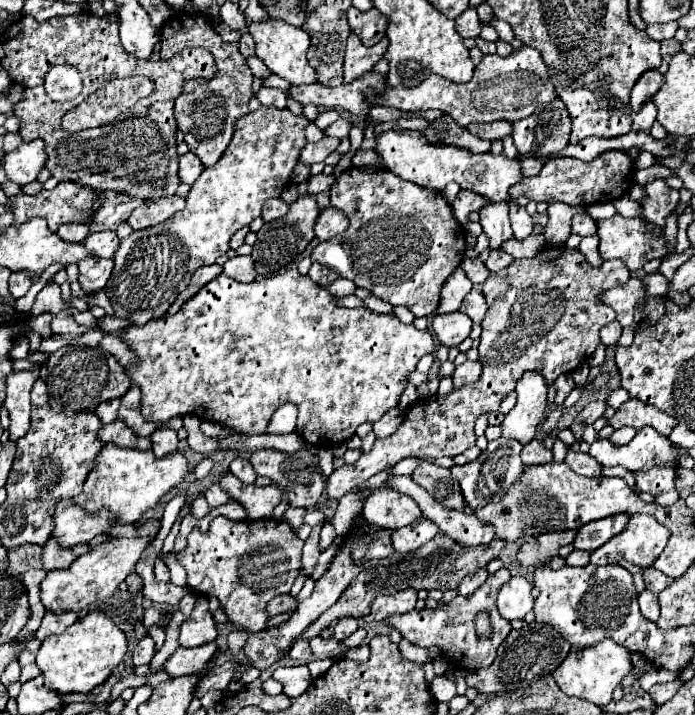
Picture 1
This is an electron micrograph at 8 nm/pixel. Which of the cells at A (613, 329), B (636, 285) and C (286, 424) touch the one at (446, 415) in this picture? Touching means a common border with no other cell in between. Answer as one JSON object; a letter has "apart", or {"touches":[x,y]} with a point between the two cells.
{"A":{"touches":[602,328]},"B":{"touches":[607,304]},"C":"apart"}

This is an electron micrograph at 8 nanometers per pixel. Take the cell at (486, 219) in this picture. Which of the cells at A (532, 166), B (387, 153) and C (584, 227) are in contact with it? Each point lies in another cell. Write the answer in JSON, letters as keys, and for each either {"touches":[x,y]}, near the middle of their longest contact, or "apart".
{"A":"apart","B":{"touches":[500,200]},"C":"apart"}

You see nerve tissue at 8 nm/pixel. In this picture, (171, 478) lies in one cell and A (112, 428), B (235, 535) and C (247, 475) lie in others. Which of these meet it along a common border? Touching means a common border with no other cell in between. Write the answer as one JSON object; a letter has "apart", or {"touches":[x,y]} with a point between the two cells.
{"A":{"touches":[126,447]},"B":"apart","C":"apart"}

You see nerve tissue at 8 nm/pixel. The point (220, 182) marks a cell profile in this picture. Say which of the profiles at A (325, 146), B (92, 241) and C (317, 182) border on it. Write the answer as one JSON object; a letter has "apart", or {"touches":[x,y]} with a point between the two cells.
{"A":{"touches":[301,151]},"B":{"touches":[117,248]},"C":"apart"}

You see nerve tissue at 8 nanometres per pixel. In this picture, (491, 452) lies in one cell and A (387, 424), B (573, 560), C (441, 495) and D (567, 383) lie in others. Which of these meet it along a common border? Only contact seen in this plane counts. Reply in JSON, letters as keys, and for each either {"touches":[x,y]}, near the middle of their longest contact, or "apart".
{"A":"apart","B":"apart","C":{"touches":[459,488]},"D":"apart"}

